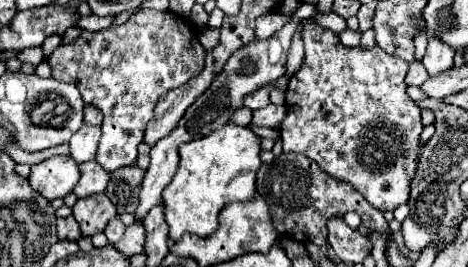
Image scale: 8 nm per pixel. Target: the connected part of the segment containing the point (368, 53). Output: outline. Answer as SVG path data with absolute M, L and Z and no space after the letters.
M302 19L300 21L300 27L302 27L302 41L304 41L304 63L300 67L300 71L296 75L290 77L290 83L288 83L288 89L286 89L286 121L282 123L280 127L280 137L282 137L282 143L284 143L284 151L294 151L294 153L302 153L306 157L310 157L312 161L316 161L320 165L322 171L326 171L330 177L334 179L340 179L340 181L346 181L350 183L358 193L364 195L364 199L376 207L378 211L394 211L398 205L404 205L408 203L410 199L410 183L414 179L414 173L416 173L416 167L418 167L418 159L420 159L420 151L422 151L422 111L420 107L408 97L406 93L406 83L404 83L404 77L408 73L408 63L402 61L400 57L396 55L388 55L386 51L382 51L380 47L374 47L374 49L364 49L364 47L346 47L342 45L338 33L330 31L330 29L324 29L320 27L314 19Z

